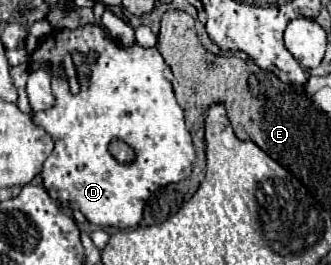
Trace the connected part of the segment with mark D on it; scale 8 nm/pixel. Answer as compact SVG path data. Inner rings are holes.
M89 23L79 29L63 29L51 33L31 55L31 69L57 69L63 65L67 55L81 53L89 59L89 81L79 93L71 93L67 79L53 77L53 95L55 105L43 113L35 113L33 121L41 125L55 143L53 153L43 163L43 187L55 201L69 201L75 209L79 209L89 223L97 227L117 227L127 229L135 227L143 217L143 207L149 195L169 183L177 183L191 175L191 165L195 159L195 149L191 135L185 127L183 109L179 107L173 89L171 89L171 69L163 61L161 53L153 49L143 49L137 43L131 47L117 45L111 37L105 35L105 29L99 23ZM111 139L123 139L129 143L137 159L133 165L119 165L107 151Z

